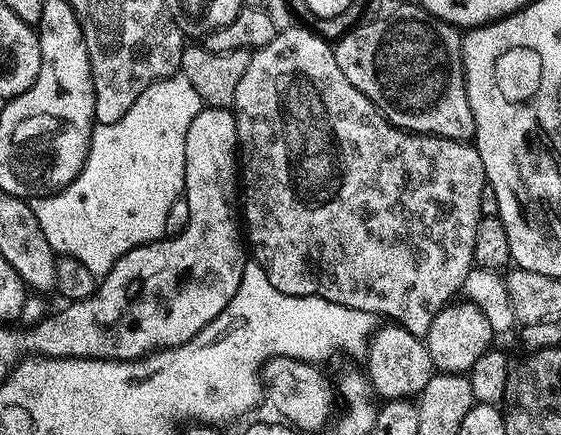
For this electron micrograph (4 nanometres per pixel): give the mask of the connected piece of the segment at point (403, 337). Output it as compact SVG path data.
M384 323L376 329L368 340L366 359L368 382L377 398L384 401L393 401L399 397L415 398L422 387L430 383L434 372L427 344L395 323Z

